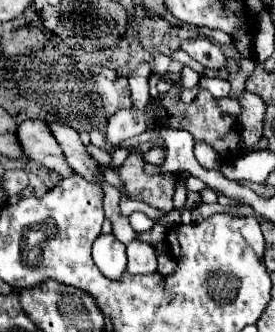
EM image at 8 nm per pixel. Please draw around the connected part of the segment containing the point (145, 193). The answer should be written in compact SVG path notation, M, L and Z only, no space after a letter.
M130 153L130 157L114 167L122 181L122 195L130 199L144 201L160 211L172 211L172 195L176 177L172 173L166 175L146 175L142 153Z

